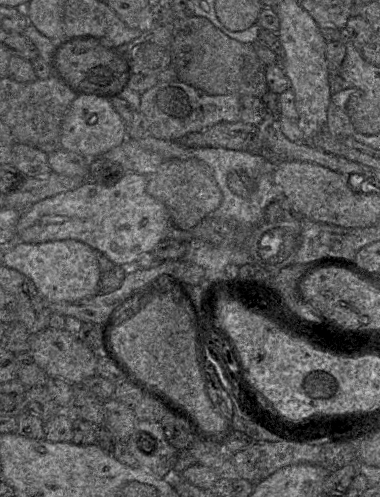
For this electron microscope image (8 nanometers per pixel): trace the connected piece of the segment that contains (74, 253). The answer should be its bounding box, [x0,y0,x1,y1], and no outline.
[3,239,102,303]

